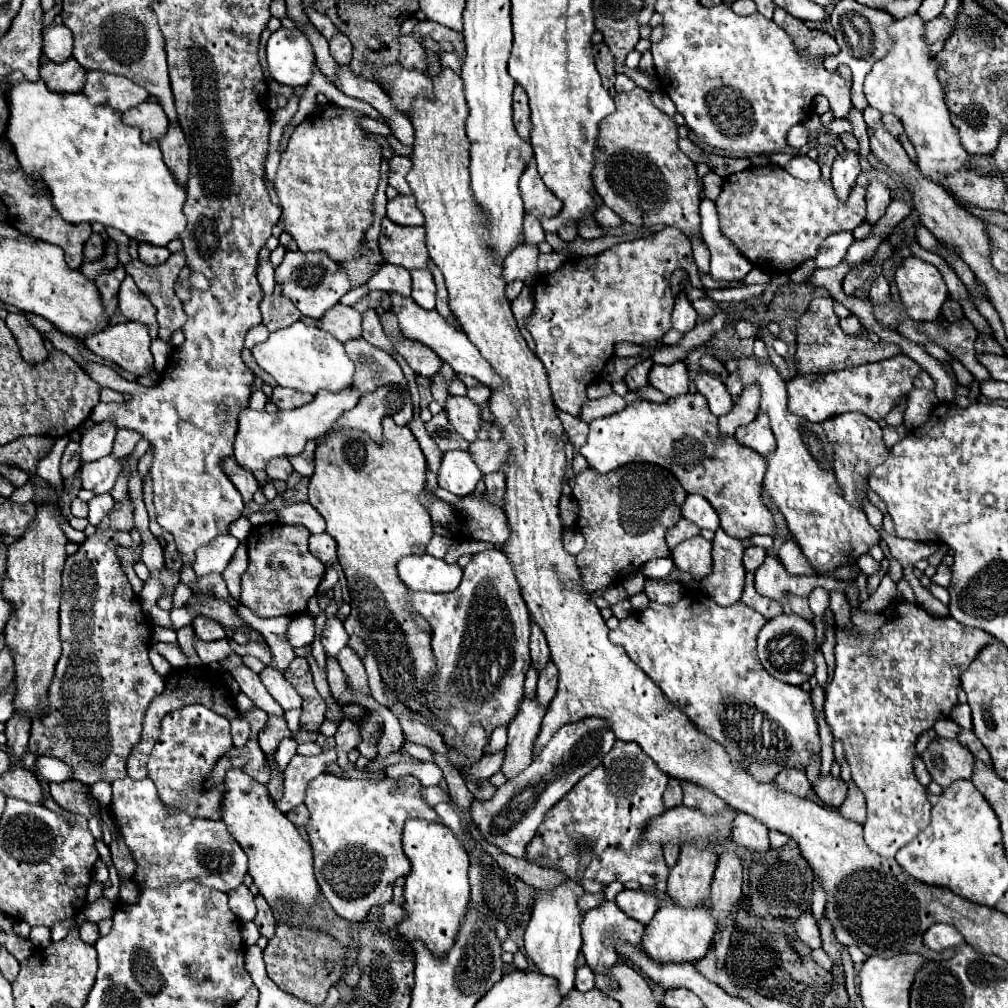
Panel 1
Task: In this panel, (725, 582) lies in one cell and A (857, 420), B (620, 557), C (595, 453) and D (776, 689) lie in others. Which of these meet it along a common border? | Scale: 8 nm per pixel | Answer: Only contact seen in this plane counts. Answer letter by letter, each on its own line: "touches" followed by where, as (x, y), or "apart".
A: apart
B: apart
C: touches (729, 534)
D: touches (715, 601)

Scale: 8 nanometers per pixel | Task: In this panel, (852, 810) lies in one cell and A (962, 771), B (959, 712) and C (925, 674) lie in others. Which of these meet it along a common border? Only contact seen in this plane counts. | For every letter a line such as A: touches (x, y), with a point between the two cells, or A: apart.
A: apart
B: apart
C: touches (864, 799)

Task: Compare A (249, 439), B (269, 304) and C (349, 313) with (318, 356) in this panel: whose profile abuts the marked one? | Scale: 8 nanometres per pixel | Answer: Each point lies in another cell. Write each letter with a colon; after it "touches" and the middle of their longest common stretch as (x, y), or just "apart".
A: touches (331, 390)
B: touches (285, 326)
C: touches (329, 333)

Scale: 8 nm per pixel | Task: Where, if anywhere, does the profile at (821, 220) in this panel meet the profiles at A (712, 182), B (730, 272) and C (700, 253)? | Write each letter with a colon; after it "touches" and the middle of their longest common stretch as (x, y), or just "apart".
A: touches (721, 190)
B: touches (729, 238)
C: apart

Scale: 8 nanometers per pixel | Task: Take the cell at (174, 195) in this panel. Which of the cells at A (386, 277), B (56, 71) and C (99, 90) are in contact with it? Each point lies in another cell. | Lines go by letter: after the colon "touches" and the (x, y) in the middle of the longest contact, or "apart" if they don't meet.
A: apart
B: touches (56, 91)
C: touches (100, 103)

